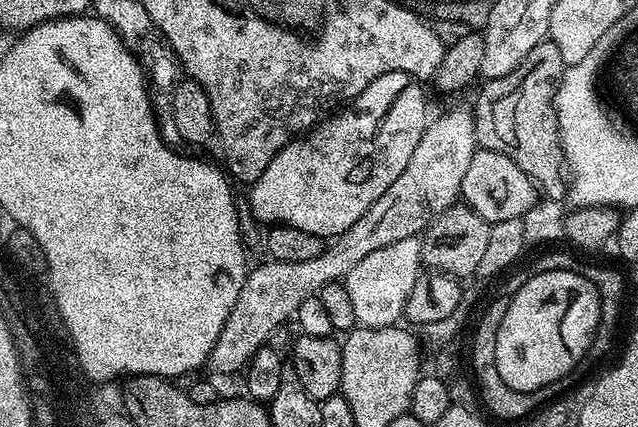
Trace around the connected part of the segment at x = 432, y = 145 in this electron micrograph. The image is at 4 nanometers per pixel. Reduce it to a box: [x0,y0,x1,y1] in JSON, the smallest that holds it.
[211,108,478,372]

